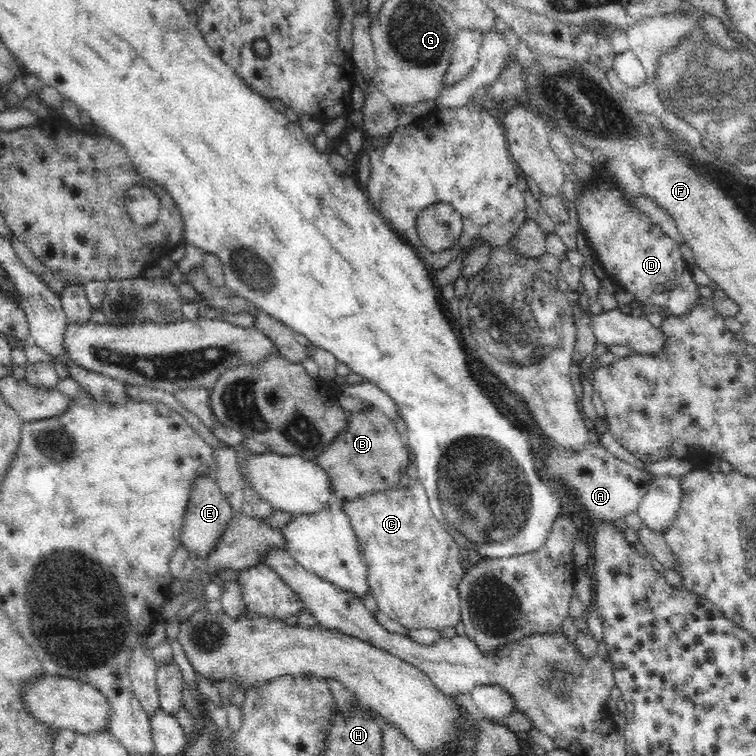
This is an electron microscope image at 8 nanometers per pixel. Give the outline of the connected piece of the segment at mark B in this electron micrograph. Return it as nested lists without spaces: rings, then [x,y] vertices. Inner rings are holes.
[[[368,406],[363,412],[351,413],[346,430],[342,430],[314,460],[328,473],[335,499],[345,502],[396,487],[412,458],[412,452],[402,443],[394,421]]]

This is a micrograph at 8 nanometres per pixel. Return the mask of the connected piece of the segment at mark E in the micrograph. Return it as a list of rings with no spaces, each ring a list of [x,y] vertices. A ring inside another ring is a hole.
[[[209,474],[199,477],[190,490],[190,501],[185,513],[185,520],[181,534],[181,544],[186,550],[202,559],[210,558],[210,552],[218,546],[225,534],[230,521],[236,515],[229,501],[224,497],[220,487]]]

